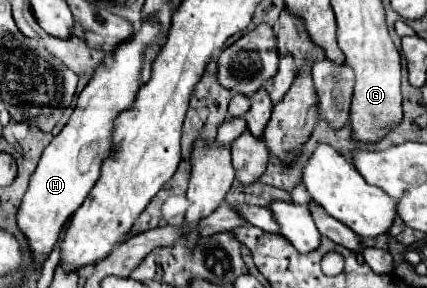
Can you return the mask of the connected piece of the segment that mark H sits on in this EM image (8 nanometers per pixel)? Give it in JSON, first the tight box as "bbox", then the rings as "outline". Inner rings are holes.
{"bbox":[18,17,162,263],"outline":[[[156,17],[142,19],[140,29],[134,31],[134,37],[118,45],[110,53],[108,63],[102,61],[90,79],[90,83],[78,95],[78,103],[64,125],[64,129],[50,141],[44,149],[34,175],[30,177],[30,187],[24,195],[24,201],[18,209],[18,227],[28,237],[30,249],[38,263],[42,263],[58,241],[58,233],[66,219],[84,203],[88,191],[100,177],[100,167],[104,157],[110,155],[110,133],[114,131],[114,121],[118,113],[130,109],[138,89],[142,85],[142,57],[146,49],[158,41],[162,25],[158,27]]]}

